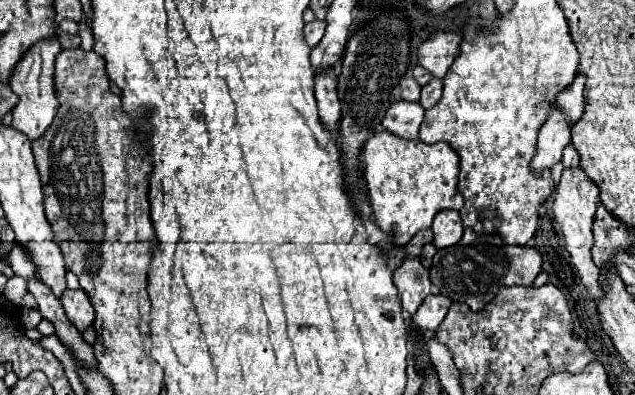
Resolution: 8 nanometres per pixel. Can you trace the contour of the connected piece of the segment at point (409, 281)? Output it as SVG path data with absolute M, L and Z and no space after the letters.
M403 259L403 263L395 269L393 281L401 293L401 305L409 315L419 309L427 295L439 293L439 289L435 289L435 285L429 281L429 271L419 259Z

